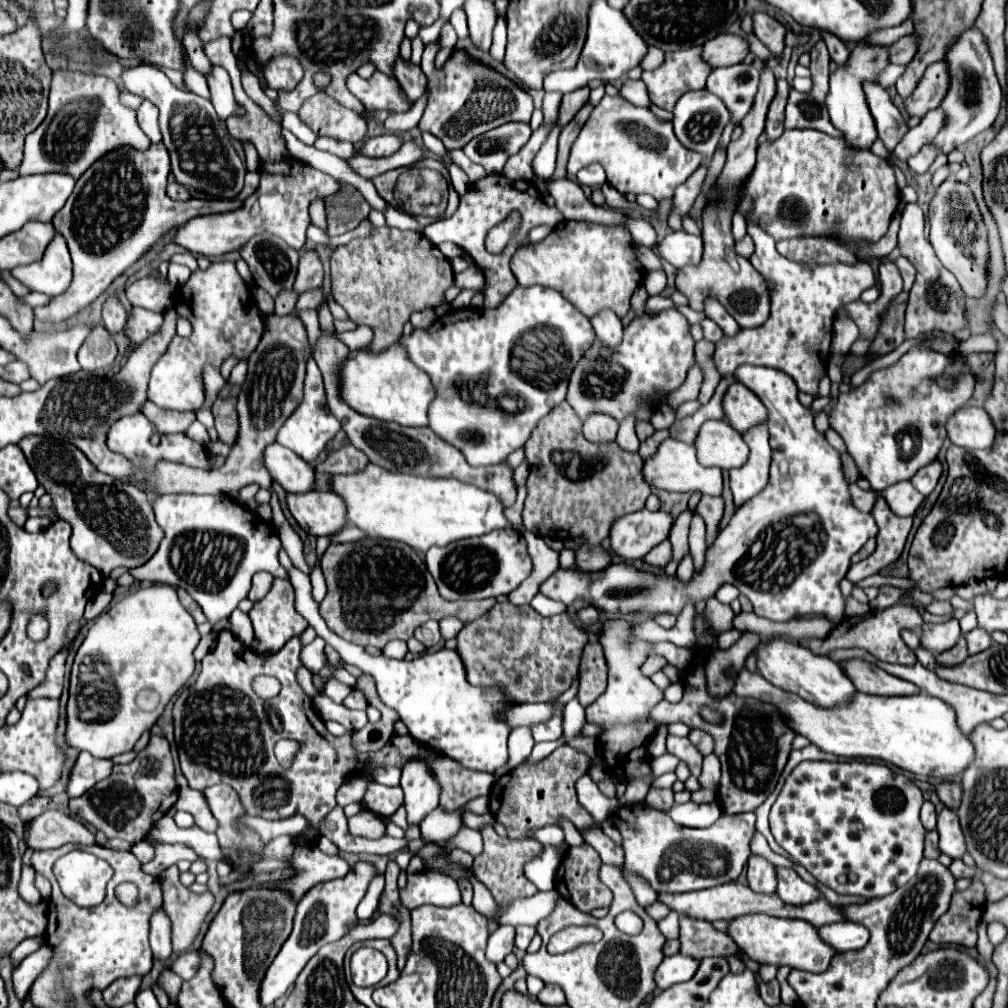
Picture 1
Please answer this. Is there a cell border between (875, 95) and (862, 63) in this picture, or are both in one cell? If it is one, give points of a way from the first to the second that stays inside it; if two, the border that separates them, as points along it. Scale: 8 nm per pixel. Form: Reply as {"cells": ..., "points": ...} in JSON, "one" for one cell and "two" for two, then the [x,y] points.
{"cells":"two","points":[[877,82],[866,81],[861,88],[863,88],[869,112],[875,121],[878,137]]}

